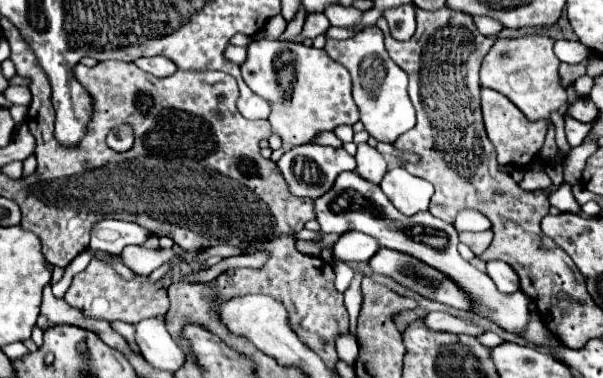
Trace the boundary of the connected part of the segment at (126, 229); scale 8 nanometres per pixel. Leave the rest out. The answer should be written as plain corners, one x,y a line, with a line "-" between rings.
103,219
91,227
91,243
87,251
83,251
71,267
65,269
65,275
73,277
75,273
83,271
91,261
95,251
107,251
119,255
127,245
143,245
153,233
137,223
117,221
117,219

